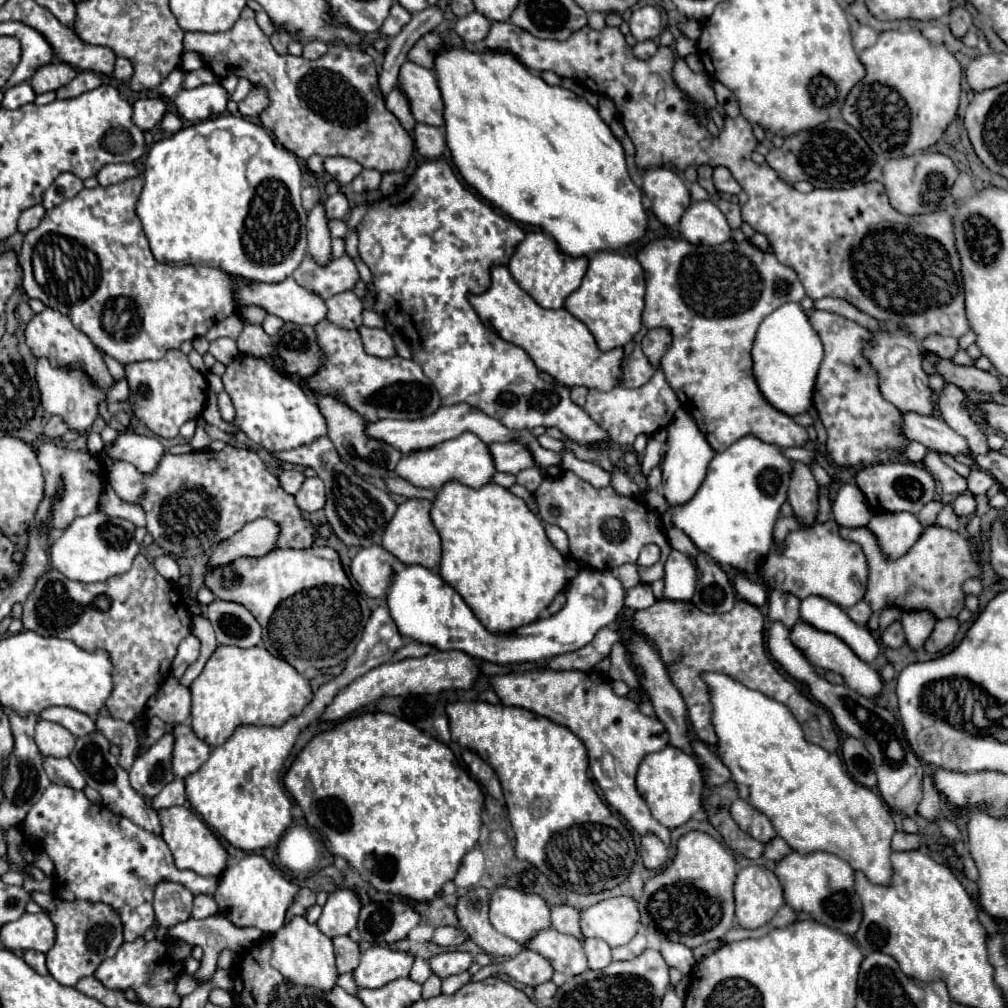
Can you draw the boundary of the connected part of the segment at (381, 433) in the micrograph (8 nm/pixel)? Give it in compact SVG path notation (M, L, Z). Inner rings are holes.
M460 403L460 405L456 405L456 407L440 407L440 409L436 411L436 415L430 415L428 419L416 419L416 421L380 419L380 421L376 421L376 423L366 423L366 429L364 429L364 433L366 433L368 439L384 441L384 443L392 445L394 449L398 449L402 455L408 455L408 453L420 451L420 449L428 449L428 447L436 447L436 445L440 445L440 443L444 443L444 441L448 441L448 439L454 439L454 437L458 437L458 435L462 435L462 433L466 433L466 431L478 435L478 437L484 439L486 443L518 441L518 443L526 445L526 447L532 451L532 455L534 455L534 459L536 459L536 463L538 463L540 467L548 467L548 465L560 463L560 457L558 457L554 451L542 449L542 447L536 443L536 439L534 439L534 435L532 435L530 431L508 431L498 419L492 419L492 417L484 415L480 409L474 409L474 407L466 405L466 403Z

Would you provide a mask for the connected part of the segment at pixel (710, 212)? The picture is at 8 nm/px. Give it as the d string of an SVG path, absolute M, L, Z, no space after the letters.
M712 201L692 203L680 219L680 233L696 245L720 245L732 239L724 213Z

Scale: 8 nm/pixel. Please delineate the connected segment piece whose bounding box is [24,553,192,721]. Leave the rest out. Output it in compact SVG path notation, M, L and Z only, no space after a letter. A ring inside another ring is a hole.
M142 553L136 555L130 571L104 583L70 581L60 571L50 569L24 601L24 629L74 641L84 651L108 651L114 689L106 699L106 709L112 719L132 721L144 713L146 701L168 679L176 647L190 635L192 615L178 601L178 589Z

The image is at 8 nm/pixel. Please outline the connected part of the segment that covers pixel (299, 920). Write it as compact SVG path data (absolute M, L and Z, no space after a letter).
M292 917L288 923L284 923L274 935L272 935L272 967L278 969L284 977L292 979L300 985L314 985L324 991L332 989L336 985L338 973L334 965L334 951L332 941L326 937L316 923L308 923L306 917Z

